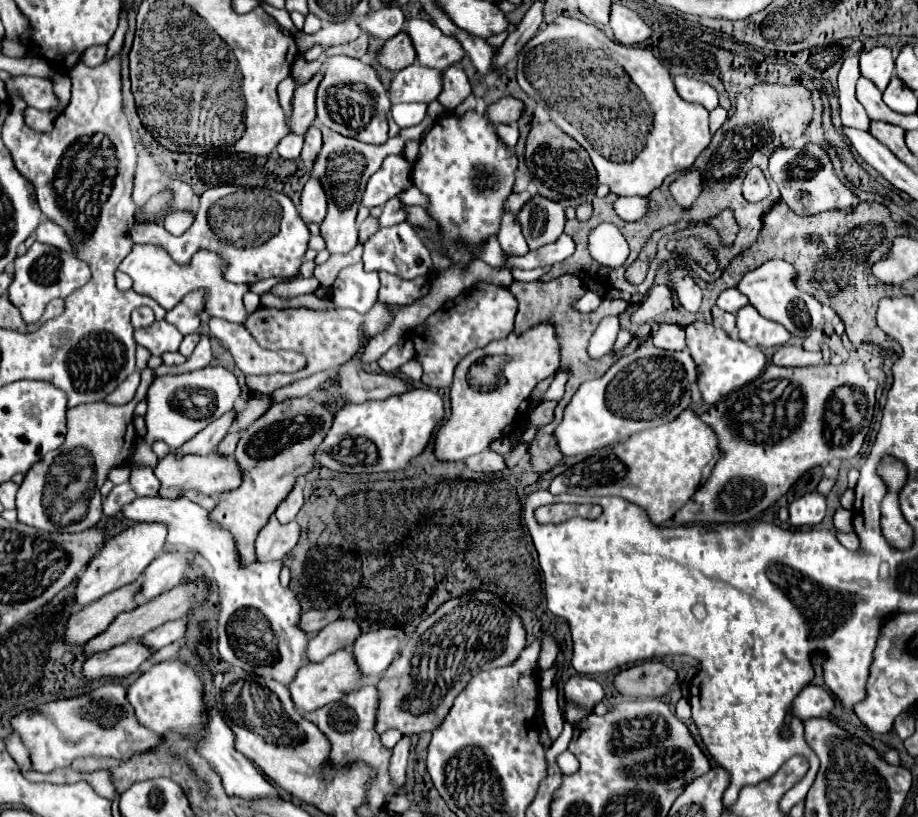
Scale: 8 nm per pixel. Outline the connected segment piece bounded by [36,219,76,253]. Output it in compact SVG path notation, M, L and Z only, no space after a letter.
M42 219L42 223L40 223L38 229L36 229L36 239L38 239L40 243L48 243L48 245L54 245L54 247L58 247L58 249L76 253L74 245L72 245L72 241L68 241L68 235L64 233L64 229L60 229L60 225L56 225L54 221Z

